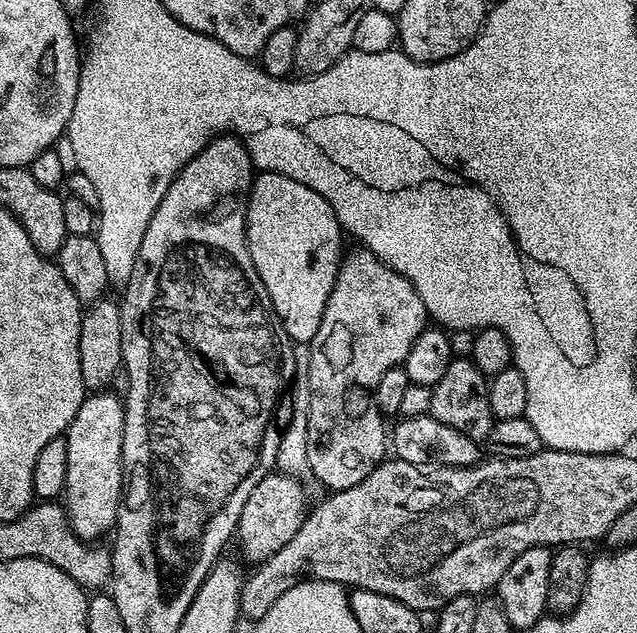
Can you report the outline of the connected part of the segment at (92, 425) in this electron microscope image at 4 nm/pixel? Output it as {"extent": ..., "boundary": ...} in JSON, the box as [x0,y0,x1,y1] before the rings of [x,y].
{"extent":[63,393,126,541],"boundary":[[[92,393],[78,409],[66,432],[68,441],[67,479],[63,502],[73,523],[75,533],[83,539],[100,541],[116,527],[122,496],[126,490],[122,435],[124,405],[121,396]]]}

